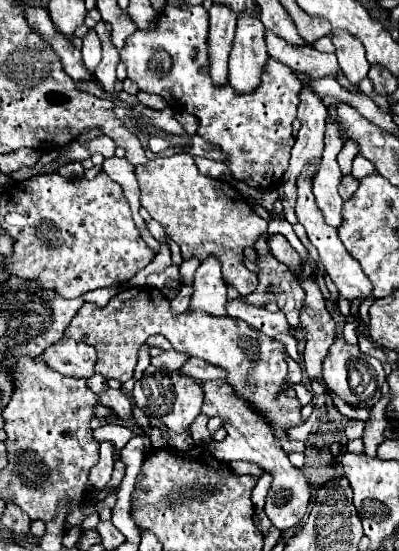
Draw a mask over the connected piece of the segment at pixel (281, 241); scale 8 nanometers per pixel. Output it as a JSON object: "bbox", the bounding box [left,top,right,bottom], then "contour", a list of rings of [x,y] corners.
{"bbox":[267,234,301,274],"contour":[[[273,234],[267,238],[267,244],[269,244],[269,252],[279,260],[283,262],[293,274],[299,272],[299,266],[301,266],[301,256],[295,252],[295,248],[287,242],[287,238],[283,234]]]}

